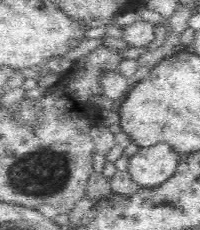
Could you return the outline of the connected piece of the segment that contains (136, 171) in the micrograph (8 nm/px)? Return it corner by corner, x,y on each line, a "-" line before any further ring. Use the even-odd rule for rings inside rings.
167,142
142,147
128,161
128,172
143,188
163,185
179,167
183,153

